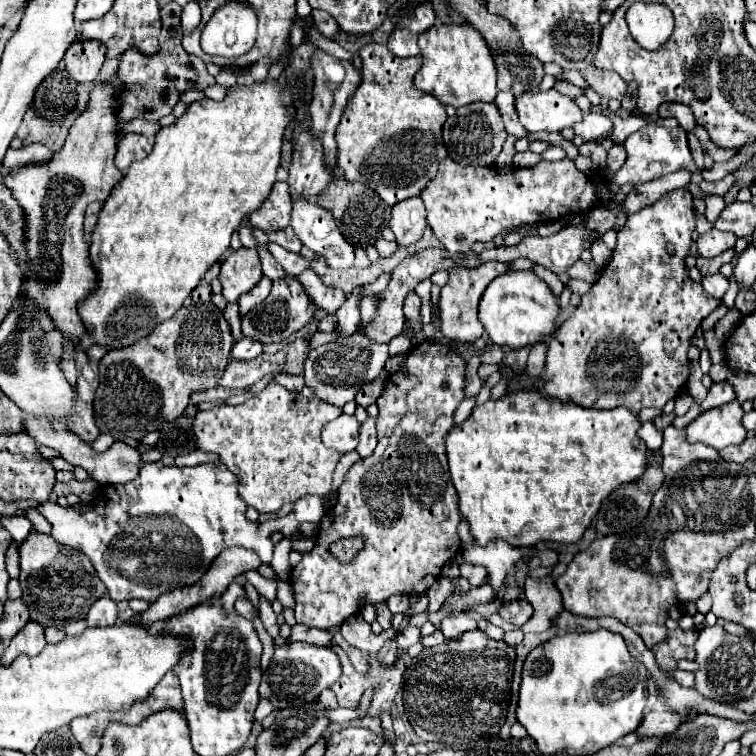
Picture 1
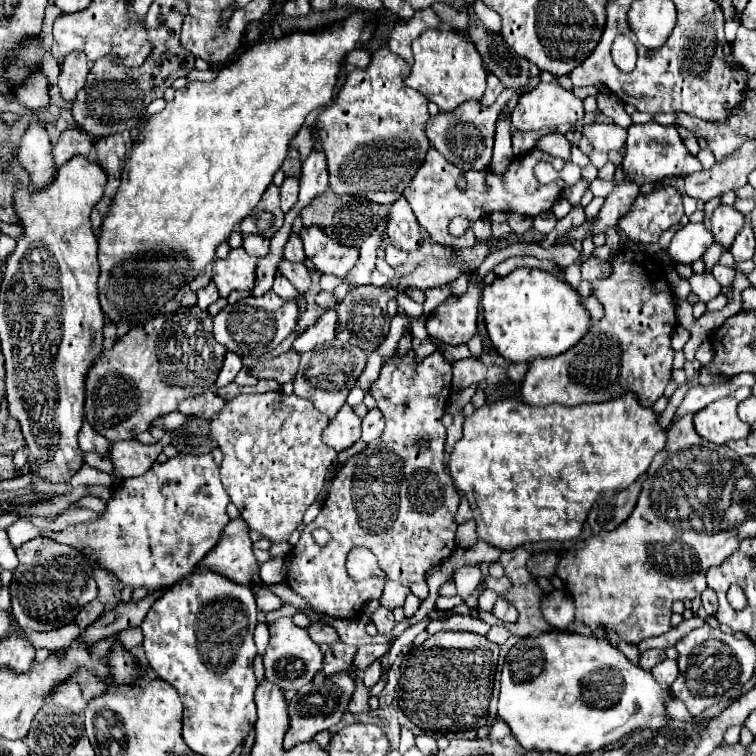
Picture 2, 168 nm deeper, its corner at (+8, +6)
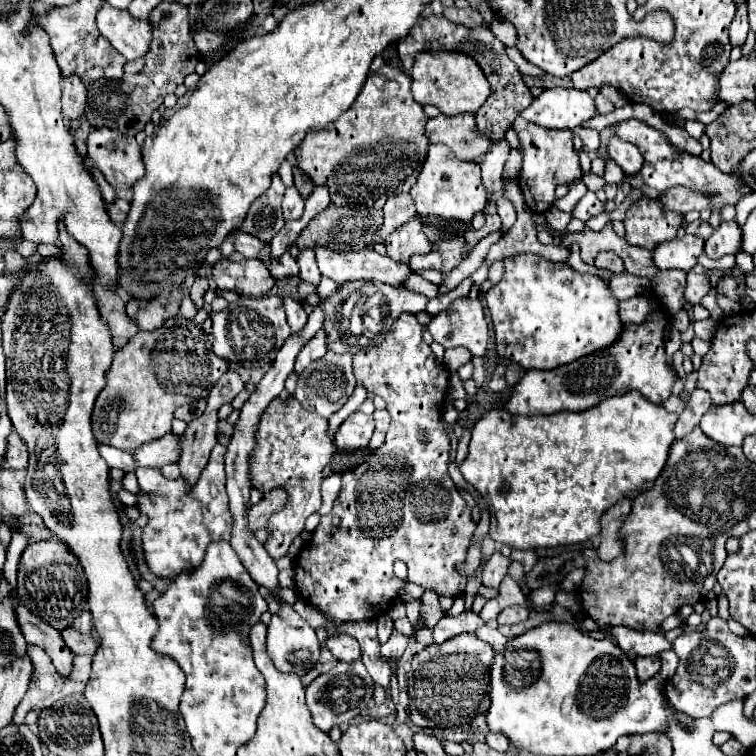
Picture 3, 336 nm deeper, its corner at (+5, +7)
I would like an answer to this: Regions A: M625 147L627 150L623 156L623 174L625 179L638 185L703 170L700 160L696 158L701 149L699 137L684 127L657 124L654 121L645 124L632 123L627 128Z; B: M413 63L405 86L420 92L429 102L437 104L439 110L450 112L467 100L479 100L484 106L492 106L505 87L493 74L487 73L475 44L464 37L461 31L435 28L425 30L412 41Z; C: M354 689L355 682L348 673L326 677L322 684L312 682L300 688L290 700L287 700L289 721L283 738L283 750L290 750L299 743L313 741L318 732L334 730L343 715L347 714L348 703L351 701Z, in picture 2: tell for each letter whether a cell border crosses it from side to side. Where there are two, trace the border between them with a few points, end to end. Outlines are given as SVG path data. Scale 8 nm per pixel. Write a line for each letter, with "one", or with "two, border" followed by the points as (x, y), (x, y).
A: two, border (677, 127), (676, 131), (681, 137), (684, 147), (695, 156)
B: two, border (487, 73), (486, 87), (479, 101)
C: one

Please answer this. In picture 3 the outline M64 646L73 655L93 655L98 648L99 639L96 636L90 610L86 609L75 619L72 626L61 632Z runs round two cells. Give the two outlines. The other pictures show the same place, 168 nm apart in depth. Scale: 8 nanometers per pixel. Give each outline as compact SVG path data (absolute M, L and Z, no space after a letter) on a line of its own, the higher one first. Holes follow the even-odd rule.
M84 610L84 612L82 612L81 615L75 619L74 623L72 623L72 629L79 631L79 634L90 633L94 630L90 610Z
M72 626L61 632L61 638L63 638L64 646L68 647L73 655L92 656L99 644L95 630L90 633L79 634L79 631L72 629Z

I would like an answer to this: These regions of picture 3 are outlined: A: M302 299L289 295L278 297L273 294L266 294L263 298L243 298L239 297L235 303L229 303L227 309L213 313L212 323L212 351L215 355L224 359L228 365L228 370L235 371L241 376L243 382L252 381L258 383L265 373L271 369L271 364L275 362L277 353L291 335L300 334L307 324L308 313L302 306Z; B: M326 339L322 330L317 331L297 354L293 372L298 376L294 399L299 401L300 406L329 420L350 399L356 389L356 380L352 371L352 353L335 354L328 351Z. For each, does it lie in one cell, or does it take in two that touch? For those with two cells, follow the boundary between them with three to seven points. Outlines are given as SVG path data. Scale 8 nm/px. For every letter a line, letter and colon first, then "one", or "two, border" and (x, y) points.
A: two, border (282, 297), (287, 326), (292, 334)
B: two, border (328, 352), (311, 362), (298, 376)

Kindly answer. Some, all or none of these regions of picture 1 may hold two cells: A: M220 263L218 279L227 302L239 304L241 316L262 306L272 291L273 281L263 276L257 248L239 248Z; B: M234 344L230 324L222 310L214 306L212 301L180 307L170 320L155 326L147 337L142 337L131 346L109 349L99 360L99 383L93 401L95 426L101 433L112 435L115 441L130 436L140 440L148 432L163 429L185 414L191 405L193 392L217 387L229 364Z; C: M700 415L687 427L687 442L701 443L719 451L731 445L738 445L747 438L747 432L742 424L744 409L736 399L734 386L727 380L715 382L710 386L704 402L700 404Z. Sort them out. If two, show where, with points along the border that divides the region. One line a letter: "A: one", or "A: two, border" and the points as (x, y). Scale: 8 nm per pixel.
A: two, border (263, 276), (249, 289), (237, 302)
B: one
C: two, border (735, 399), (718, 406), (702, 412)

